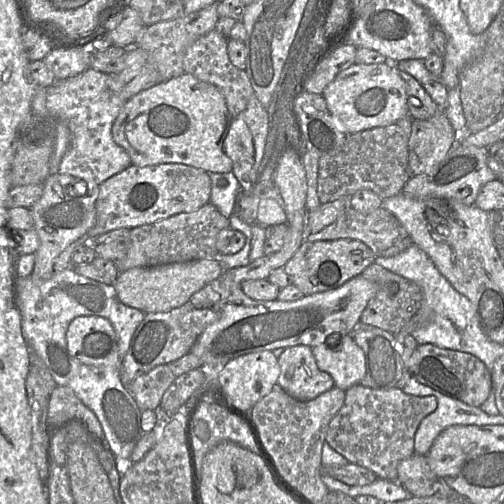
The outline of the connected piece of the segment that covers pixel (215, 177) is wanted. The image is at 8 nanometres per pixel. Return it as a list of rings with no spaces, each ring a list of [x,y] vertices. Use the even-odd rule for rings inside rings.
[[[232,171],[227,173],[208,172],[211,180],[210,203],[213,204],[222,215],[231,216],[236,211],[236,202],[241,193],[241,186]],[[219,180],[227,180],[226,187],[219,186]]]

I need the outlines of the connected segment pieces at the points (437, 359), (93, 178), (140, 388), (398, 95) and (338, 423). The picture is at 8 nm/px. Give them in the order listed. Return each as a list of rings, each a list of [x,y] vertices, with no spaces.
[[[418,344],[408,362],[408,372],[421,384],[470,406],[480,407],[492,391],[491,373],[472,354],[441,348],[434,344]]]
[[[91,67],[65,80],[55,80],[46,89],[48,114],[64,122],[70,131],[70,144],[60,161],[58,173],[80,178],[88,183],[88,194],[96,196],[99,185],[129,167],[128,152],[112,136],[112,125],[125,101],[110,89],[110,74]]]
[[[162,364],[136,377],[130,383],[130,393],[139,409],[156,411],[165,391],[175,380],[168,364]]]
[[[354,63],[341,71],[322,93],[329,112],[347,135],[395,124],[408,115],[406,88],[396,66],[390,63]]]
[[[360,384],[345,391],[342,408],[331,420],[328,443],[349,463],[374,472],[378,478],[396,480],[398,464],[415,454],[414,437],[421,421],[437,408],[434,396],[413,396],[396,387],[373,389]]]

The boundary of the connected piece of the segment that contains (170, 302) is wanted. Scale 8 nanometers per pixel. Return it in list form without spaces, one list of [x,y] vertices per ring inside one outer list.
[[[200,259],[153,267],[136,267],[119,272],[114,281],[119,300],[144,313],[167,312],[186,303],[205,285],[219,278],[223,268],[215,259]]]

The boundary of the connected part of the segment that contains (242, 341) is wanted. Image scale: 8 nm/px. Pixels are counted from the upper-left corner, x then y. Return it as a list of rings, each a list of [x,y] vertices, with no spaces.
[[[358,275],[345,282],[341,287],[319,292],[311,295],[304,295],[295,301],[259,301],[248,297],[242,290],[240,283],[233,283],[230,286],[229,296],[223,306],[220,317],[207,326],[195,341],[190,352],[197,356],[204,368],[221,370],[231,359],[241,355],[270,350],[277,348],[285,349],[296,345],[307,345],[310,347],[325,343],[329,335],[338,333],[340,335],[350,334],[368,302],[374,297],[377,286],[362,275]]]

